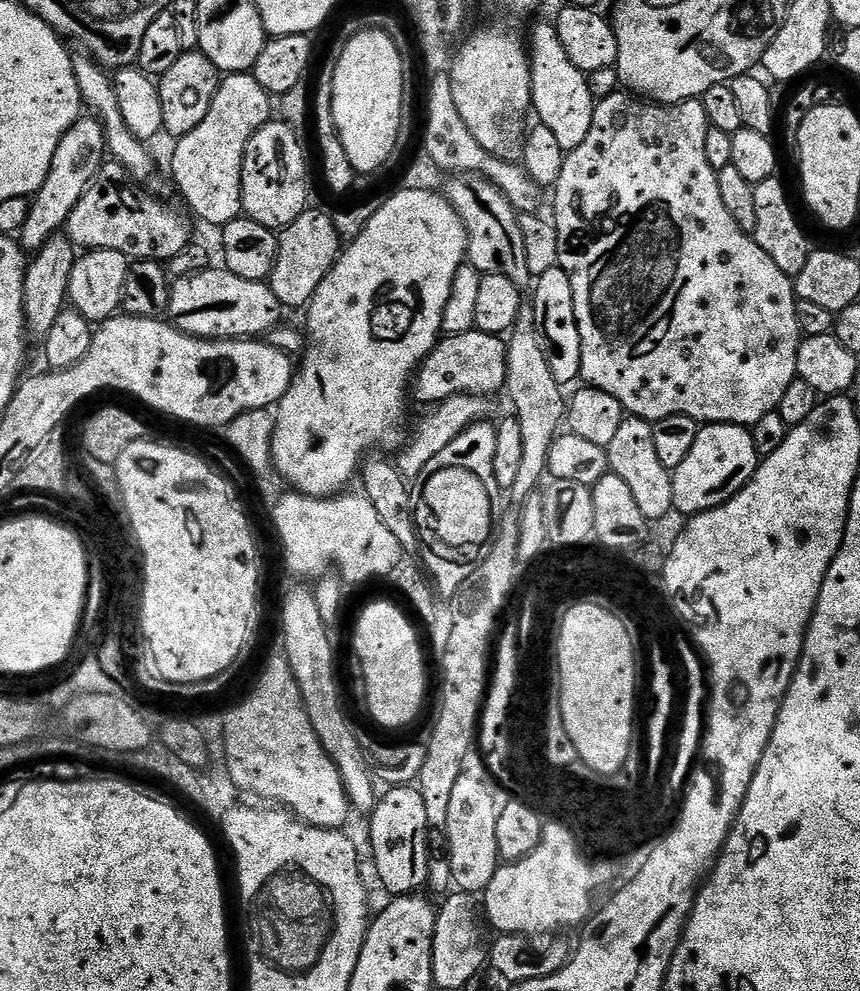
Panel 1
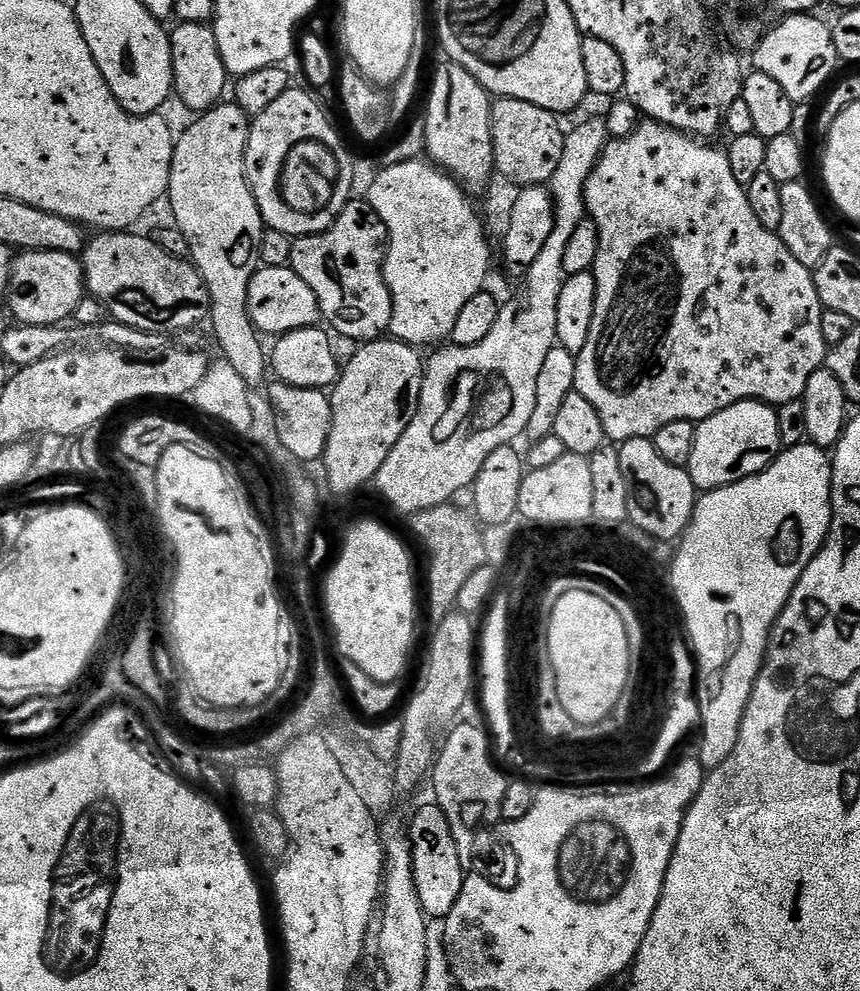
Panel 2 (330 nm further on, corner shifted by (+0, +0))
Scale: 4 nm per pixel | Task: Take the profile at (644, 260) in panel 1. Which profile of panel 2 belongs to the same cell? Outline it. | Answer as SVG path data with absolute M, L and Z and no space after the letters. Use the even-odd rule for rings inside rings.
M645 119L634 134L630 134L630 138L609 139L600 161L586 182L584 206L587 215L598 226L598 258L591 270L596 283L596 302L590 338L586 338L586 346L582 346L576 357L575 391L580 392L582 398L594 406L594 410L598 410L604 435L612 442L650 438L669 422L699 422L743 400L761 400L763 404L773 406L794 402L803 397L810 374L826 364L829 347L822 338L825 307L818 298L813 269L802 266L802 262L786 250L779 235L766 230L766 226L758 222L754 210L750 210L745 185L740 184L730 171L727 151L723 147L711 148L708 144L711 143L659 124L657 120Z

